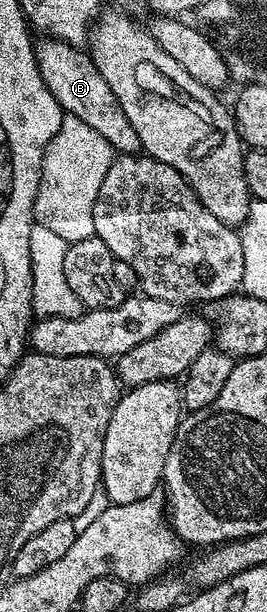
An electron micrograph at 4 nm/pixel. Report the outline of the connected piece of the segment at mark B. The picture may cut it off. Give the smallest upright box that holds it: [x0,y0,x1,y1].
[34,38,142,154]

